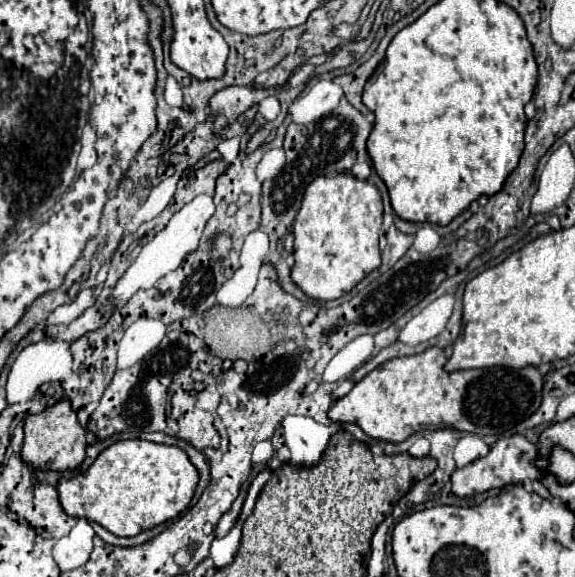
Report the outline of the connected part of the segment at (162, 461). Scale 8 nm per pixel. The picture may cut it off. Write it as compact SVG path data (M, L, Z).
M120 440L102 450L86 472L62 478L58 496L68 516L98 522L116 536L136 536L182 514L190 506L196 484L198 472L184 450L146 440Z

